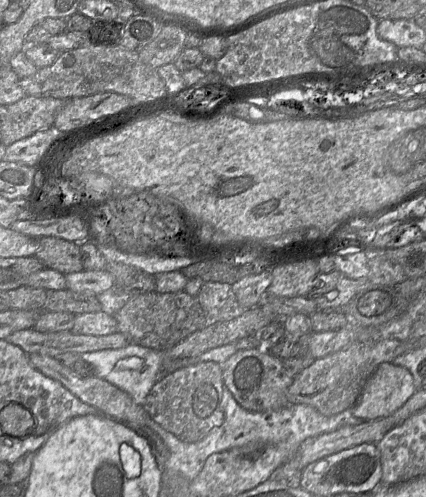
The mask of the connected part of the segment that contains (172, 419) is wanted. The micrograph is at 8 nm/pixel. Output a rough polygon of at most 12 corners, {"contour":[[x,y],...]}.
{"contour":[[222,366],[165,373],[143,407],[180,440],[224,422]]}

